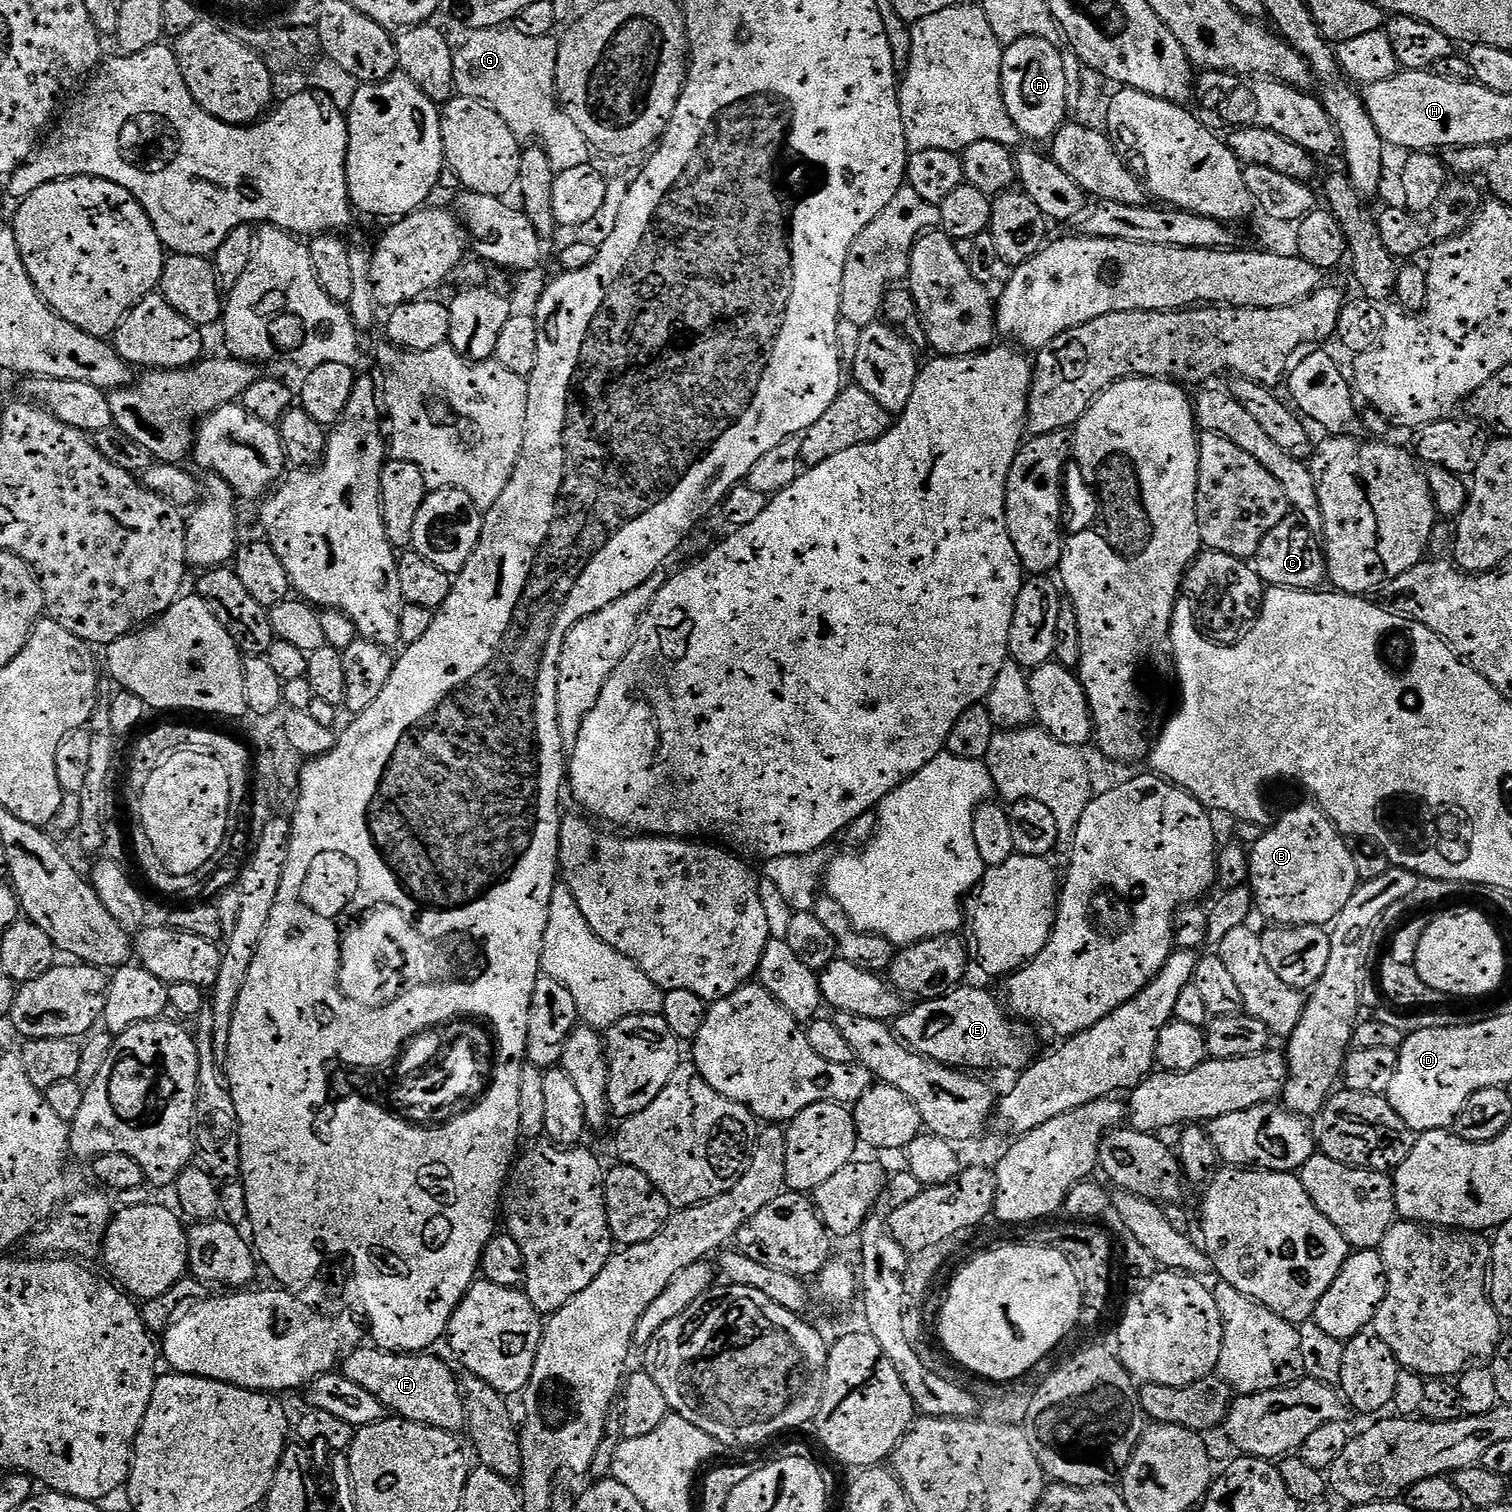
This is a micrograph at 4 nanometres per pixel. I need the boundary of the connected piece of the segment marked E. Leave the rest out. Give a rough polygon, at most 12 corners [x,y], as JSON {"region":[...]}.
{"region":[[957,986],[894,1021],[919,1056],[961,1070],[1027,1067],[1029,1029]]}

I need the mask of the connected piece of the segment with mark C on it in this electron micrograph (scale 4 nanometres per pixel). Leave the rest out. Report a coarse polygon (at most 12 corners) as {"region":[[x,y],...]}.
{"region":[[1289,514],[1261,540],[1254,567],[1265,585],[1316,590],[1324,549]]}

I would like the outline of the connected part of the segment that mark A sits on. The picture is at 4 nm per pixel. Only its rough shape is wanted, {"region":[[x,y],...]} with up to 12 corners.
{"region":[[1040,37],[1004,48],[1002,94],[1025,141],[1066,123],[1065,53]]}

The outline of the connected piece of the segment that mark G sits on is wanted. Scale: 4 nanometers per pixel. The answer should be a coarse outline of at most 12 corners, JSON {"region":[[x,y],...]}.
{"region":[[471,29],[457,95],[486,101],[553,171],[589,147],[558,99],[559,39]]}

